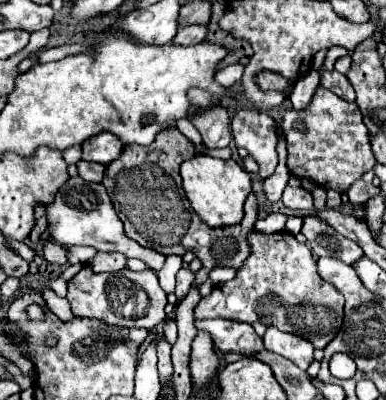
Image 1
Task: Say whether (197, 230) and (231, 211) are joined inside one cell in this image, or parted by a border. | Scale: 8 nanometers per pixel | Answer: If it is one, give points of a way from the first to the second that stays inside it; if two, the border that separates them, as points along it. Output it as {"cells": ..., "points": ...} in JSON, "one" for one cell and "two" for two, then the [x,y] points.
{"cells":"two","points":[[198,217],[204,220],[208,227],[224,228],[237,225],[244,218],[244,205],[252,192]]}

